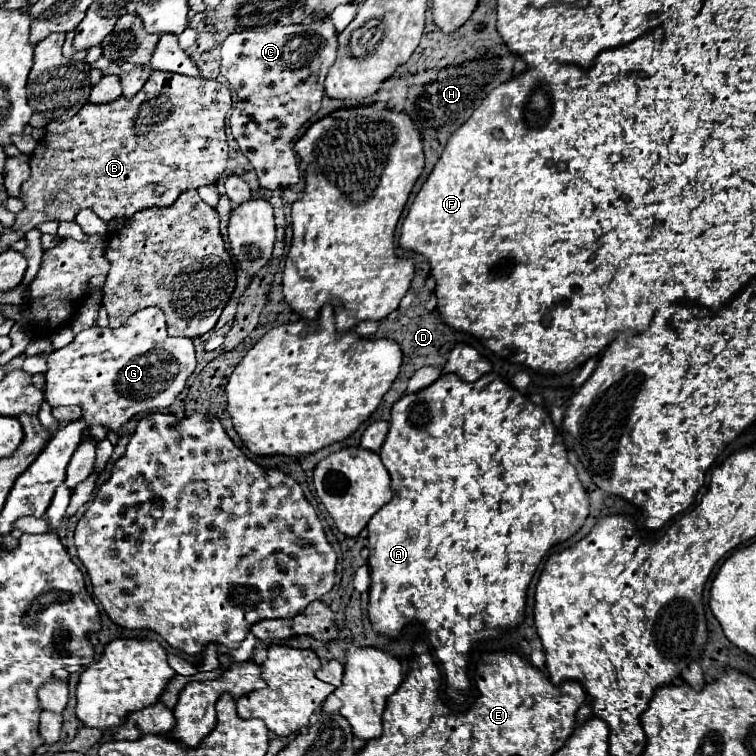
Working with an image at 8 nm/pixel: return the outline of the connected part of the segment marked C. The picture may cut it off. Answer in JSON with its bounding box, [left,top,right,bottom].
[220,20,336,190]

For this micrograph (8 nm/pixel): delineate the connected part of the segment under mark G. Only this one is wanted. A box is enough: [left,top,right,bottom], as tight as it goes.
[46,308,196,430]

